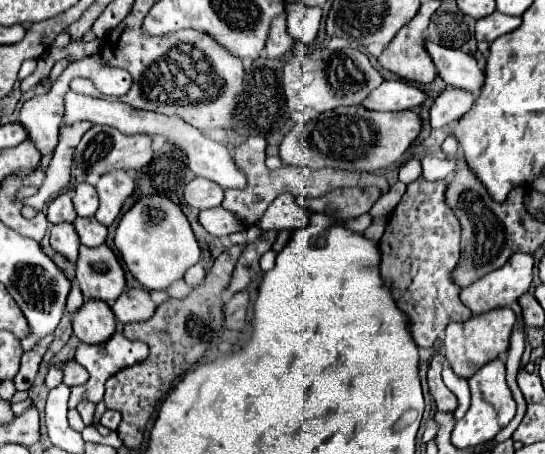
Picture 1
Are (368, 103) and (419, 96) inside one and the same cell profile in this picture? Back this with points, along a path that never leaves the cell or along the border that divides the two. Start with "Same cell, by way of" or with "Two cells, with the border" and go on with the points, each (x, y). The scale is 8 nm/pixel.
Same cell, by way of (418, 95)

